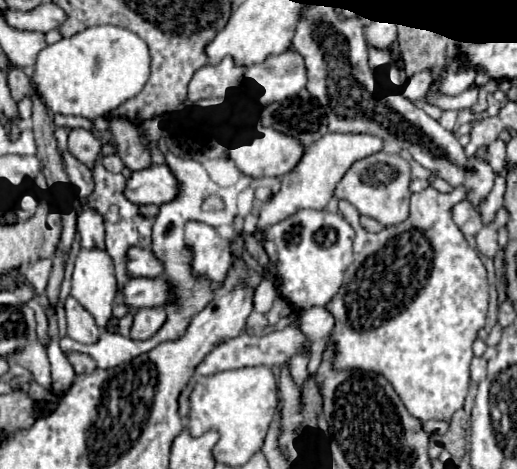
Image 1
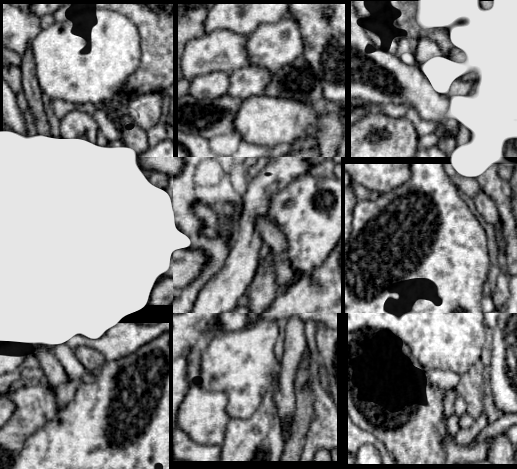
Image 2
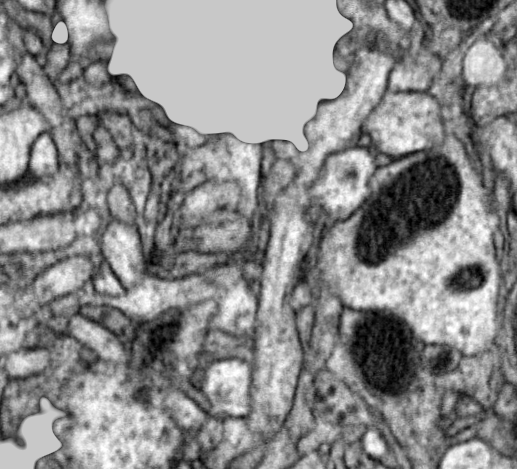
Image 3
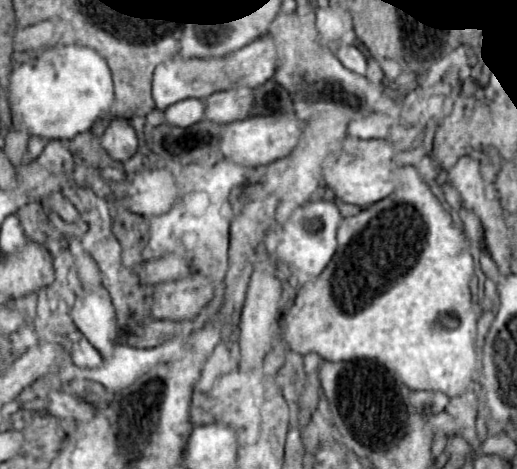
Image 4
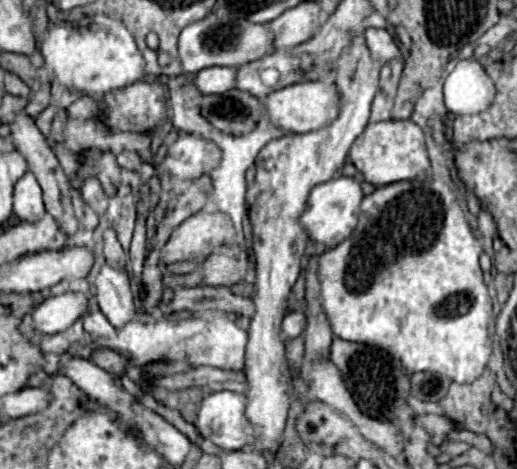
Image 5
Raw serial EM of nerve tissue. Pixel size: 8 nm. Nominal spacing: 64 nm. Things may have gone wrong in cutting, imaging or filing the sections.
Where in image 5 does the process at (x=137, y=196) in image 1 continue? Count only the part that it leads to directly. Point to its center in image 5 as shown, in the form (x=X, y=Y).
(x=193, y=157)

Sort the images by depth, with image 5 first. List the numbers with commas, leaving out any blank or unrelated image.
5, 3, 4, 2, 1

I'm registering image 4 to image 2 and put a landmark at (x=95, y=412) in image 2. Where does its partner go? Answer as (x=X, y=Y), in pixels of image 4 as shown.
(x=95, y=439)

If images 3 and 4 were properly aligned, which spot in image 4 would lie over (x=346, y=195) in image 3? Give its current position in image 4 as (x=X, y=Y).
(x=317, y=249)

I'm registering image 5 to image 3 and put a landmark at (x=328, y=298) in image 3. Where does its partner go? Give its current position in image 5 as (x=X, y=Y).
(x=317, y=329)

